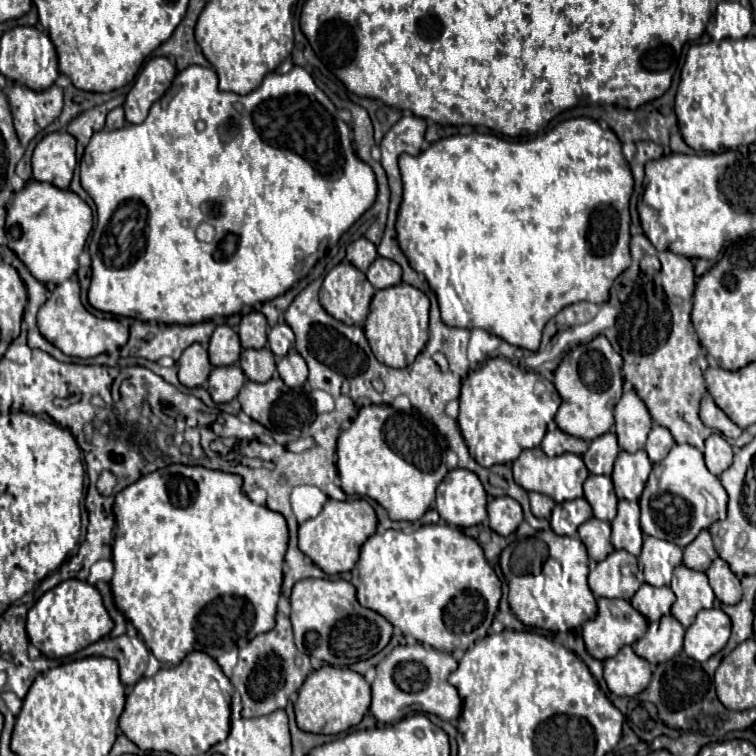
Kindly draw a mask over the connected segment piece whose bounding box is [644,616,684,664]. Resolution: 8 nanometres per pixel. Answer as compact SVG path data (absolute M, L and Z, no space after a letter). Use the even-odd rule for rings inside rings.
M664 616L660 620L658 632L654 636L654 644L658 648L658 652L644 660L648 660L650 664L660 664L660 662L670 660L672 656L676 656L682 650L682 640L684 640L682 624L672 616Z

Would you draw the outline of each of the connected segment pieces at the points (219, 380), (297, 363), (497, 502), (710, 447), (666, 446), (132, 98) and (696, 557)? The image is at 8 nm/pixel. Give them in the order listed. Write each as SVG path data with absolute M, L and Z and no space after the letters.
M238 364L216 366L208 378L208 392L216 404L230 402L238 396L244 380L246 380L246 376Z
M294 348L284 358L278 358L276 368L278 368L280 378L284 378L288 386L302 386L308 378L308 366Z
M508 496L490 498L488 516L490 516L490 528L500 536L508 536L522 522L522 508L514 498Z
M712 434L706 440L704 450L706 466L714 476L720 476L726 468L732 466L732 446L722 438L722 434Z
M654 424L650 434L648 434L644 450L646 450L650 462L660 462L668 454L668 450L672 448L672 444L674 444L674 438L672 438L670 430L664 428L664 426Z
M164 56L150 58L140 70L132 90L126 96L124 102L126 120L132 124L142 122L148 116L150 106L168 90L174 76L176 76L176 68L168 58Z
M702 530L696 536L696 540L684 548L684 566L688 566L690 570L704 572L716 556L718 554L714 548L712 538L710 538L710 532Z

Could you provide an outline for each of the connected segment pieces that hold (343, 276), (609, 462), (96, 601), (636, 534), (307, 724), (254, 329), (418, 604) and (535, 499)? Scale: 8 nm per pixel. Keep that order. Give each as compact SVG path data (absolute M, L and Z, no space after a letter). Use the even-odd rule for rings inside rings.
M340 262L322 282L320 304L332 318L364 326L374 292L364 272L356 270L350 262Z
M606 432L606 434L602 434L602 436L598 436L596 440L590 442L582 460L584 460L586 468L590 470L590 474L608 476L608 474L612 474L612 466L614 466L618 452L620 452L620 448L618 448L618 442L616 442L616 434Z
M66 580L56 588L48 590L28 612L26 632L30 644L36 646L46 658L64 658L70 656L92 642L108 636L114 622L108 616L100 592L82 580Z
M620 500L618 514L610 522L610 542L616 550L628 550L638 556L642 548L642 528L640 528L640 508L638 502Z
M322 666L314 670L302 684L294 704L300 730L312 734L340 734L356 726L370 708L370 684L358 672L348 668Z
M250 312L242 316L242 322L238 326L238 336L240 336L242 348L264 348L266 336L268 336L268 322L264 314Z
M448 524L420 526L410 534L404 534L402 530L386 530L384 534L376 532L362 544L358 570L358 602L364 608L376 610L388 618L388 622L392 622L392 626L402 634L408 634L418 642L444 652L452 652L454 648L466 650L478 638L484 638L490 630L502 594L500 580L486 562L480 544Z
M530 492L528 496L530 496L530 508L532 508L532 514L534 514L536 518L550 518L554 500L548 498L546 494L540 494L540 492Z

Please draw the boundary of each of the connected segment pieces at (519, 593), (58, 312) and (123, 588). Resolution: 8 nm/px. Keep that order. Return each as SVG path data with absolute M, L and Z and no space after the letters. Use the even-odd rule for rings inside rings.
M552 530L540 532L540 536L542 540L538 536L516 540L500 555L499 565L510 588L508 592L510 608L518 616L518 620L524 622L526 626L536 626L550 632L566 632L580 628L584 622L596 618L596 598L586 582L588 580L586 546L580 542L578 536L576 538L558 536Z
M72 278L56 286L52 296L38 310L38 328L48 342L58 346L64 354L78 356L78 358L110 354L122 348L128 340L128 328L122 326L116 318L96 318L80 304L80 286Z
M170 464L162 470L156 470L152 474L146 474L144 478L136 480L128 488L116 494L112 512L116 514L116 534L112 544L112 562L114 562L114 576L110 580L110 588L114 594L114 602L118 610L134 624L138 630L138 636L146 642L148 650L168 666L180 664L186 654L198 650L212 658L218 658L220 654L250 642L254 636L268 632L274 628L274 616L276 616L276 604L280 598L282 588L282 566L286 548L288 548L288 526L282 514L254 504L244 492L242 492L242 478L238 474L228 474L220 470L208 470L204 466L184 466L184 464Z

